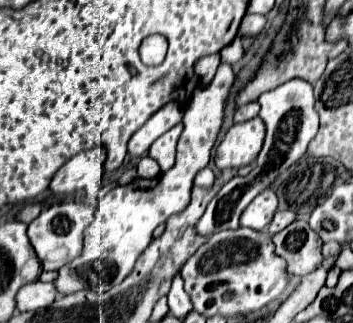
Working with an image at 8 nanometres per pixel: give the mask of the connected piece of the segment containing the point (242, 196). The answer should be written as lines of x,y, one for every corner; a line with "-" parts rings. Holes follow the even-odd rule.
292,78
284,84
280,84
278,88
262,94
258,98
262,110
260,110
260,118
266,124
266,138
264,138
264,146
258,154
258,158
252,162
252,170
248,176
234,176
230,182
226,182
220,192
212,198
212,202
208,204
206,212
202,214
202,218
196,222
196,234
200,236
210,236
218,230
234,230
238,228
238,218
242,214
242,210
252,202
252,198
262,192
264,188
272,186
276,182
276,178
280,174
284,174
290,166
294,166
306,152
308,142
314,138
314,134
318,132
318,114
314,110
314,92
312,92
312,84
302,80
302,78
-
296,112
298,116
298,126
294,134
288,134
288,118
290,114

